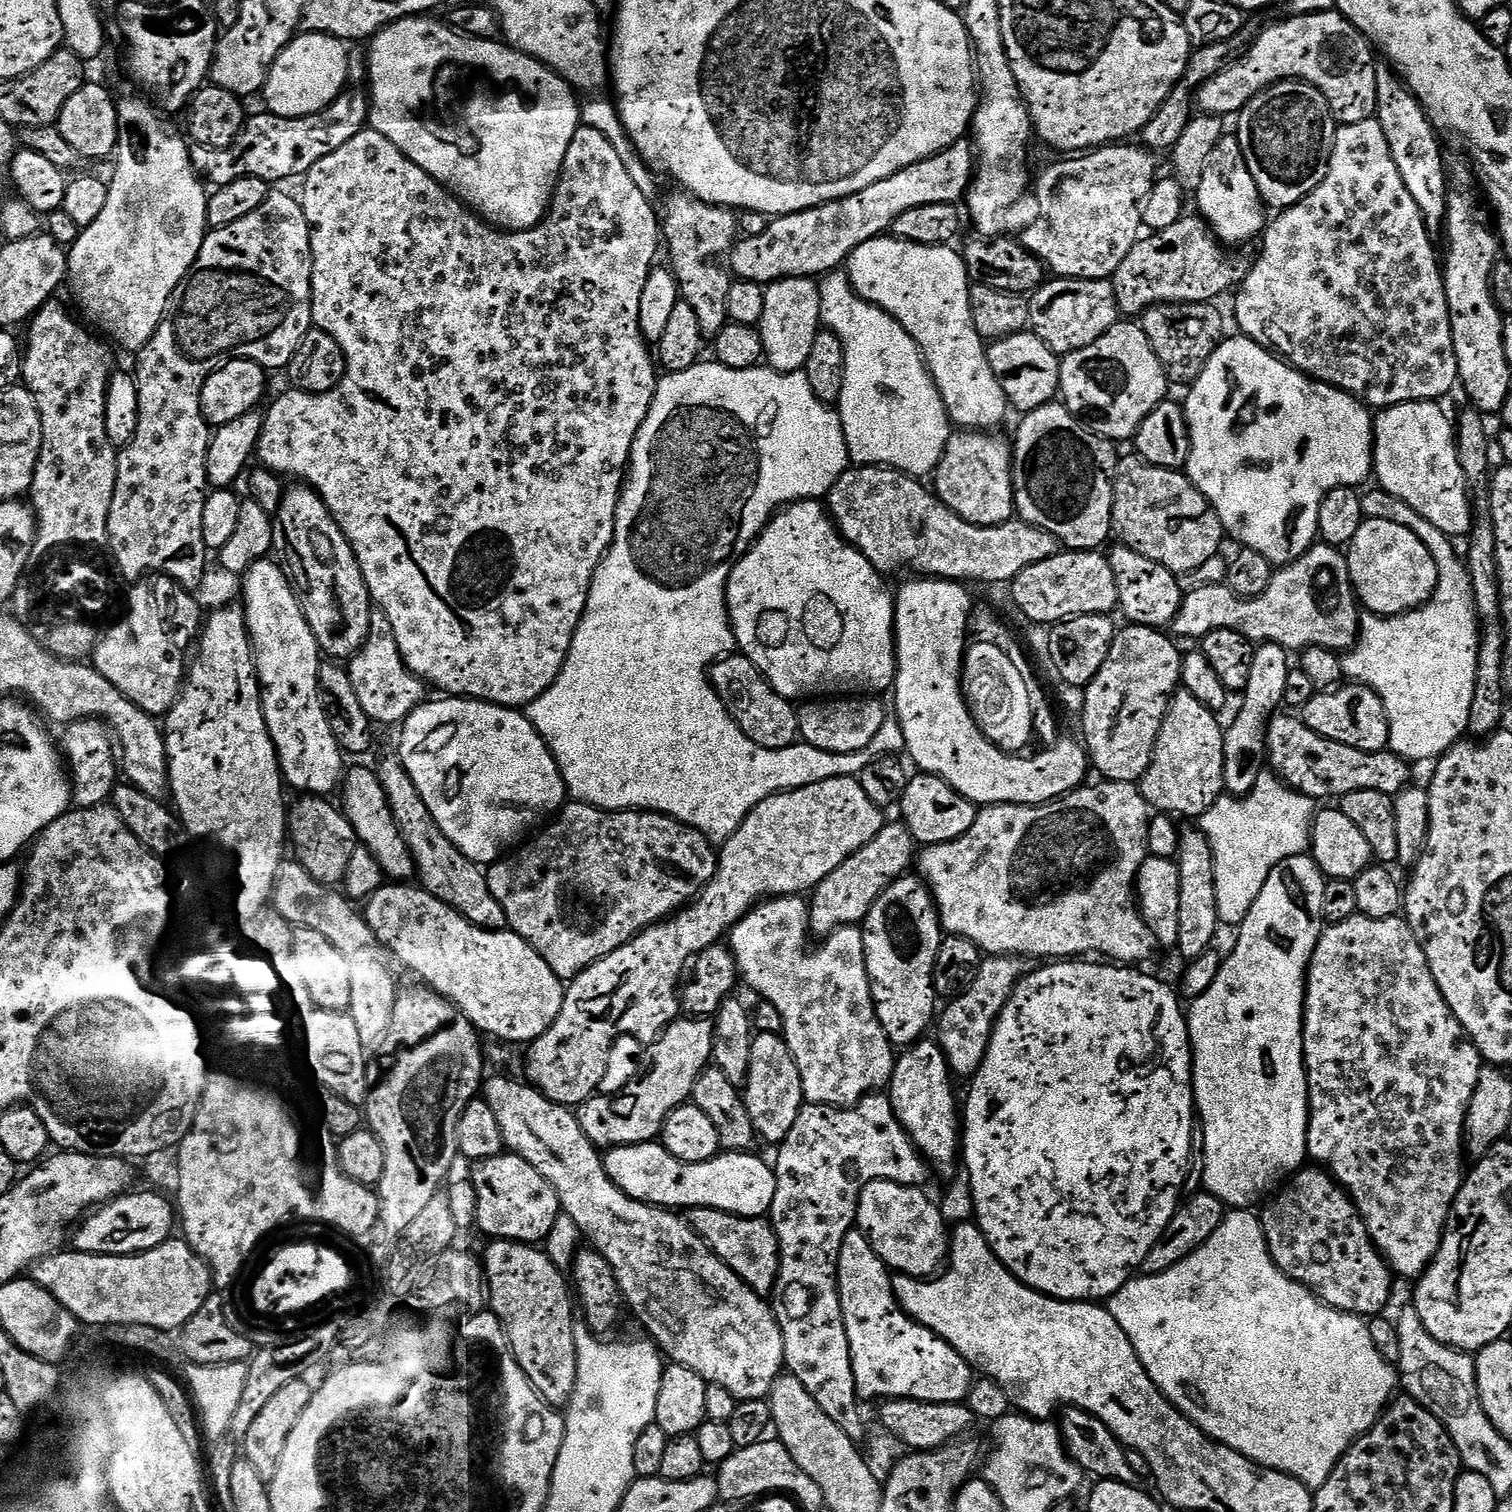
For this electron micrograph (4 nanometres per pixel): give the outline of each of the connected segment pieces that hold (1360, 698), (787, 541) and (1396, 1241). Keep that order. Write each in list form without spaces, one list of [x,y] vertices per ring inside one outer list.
[[[1344,682],[1331,690],[1317,691],[1302,708],[1302,719],[1304,725],[1310,730],[1322,734],[1322,738],[1342,742],[1342,746],[1354,746],[1358,750],[1367,752],[1383,752],[1388,748],[1390,726],[1388,715],[1382,706],[1382,698],[1378,698],[1376,691],[1373,688],[1367,688],[1365,684]]]
[[[797,500],[781,508],[768,521],[746,555],[732,566],[728,579],[728,619],[736,635],[736,648],[747,660],[754,662],[760,675],[779,696],[793,702],[804,702],[809,698],[872,698],[880,694],[876,692],[884,692],[887,688],[889,691],[896,683],[896,606],[893,593],[888,593],[884,580],[885,577],[870,566],[868,559],[841,536],[820,500]]]
[[[1357,914],[1346,918],[1346,922],[1325,927],[1308,967],[1308,985],[1304,987],[1304,1069],[1308,1075],[1309,1111],[1308,1155],[1347,1191],[1364,1220],[1370,1238],[1397,1277],[1420,1277],[1438,1254],[1444,1229],[1448,1227],[1452,1204],[1464,1185],[1466,1175],[1464,1119],[1470,1106],[1470,1098],[1474,1094],[1474,1086],[1478,1086],[1481,1067],[1480,1051],[1472,1045],[1472,1039],[1466,1034],[1458,1018],[1454,1018],[1446,998],[1442,998],[1442,990],[1438,990],[1434,982],[1434,974],[1426,962],[1426,954],[1418,938],[1414,938],[1407,919],[1400,916],[1366,918]]]

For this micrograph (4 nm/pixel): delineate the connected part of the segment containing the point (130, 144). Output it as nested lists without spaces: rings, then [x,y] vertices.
[[[143,95],[140,96],[128,96],[117,103],[116,169],[112,172],[112,180],[107,181],[106,206],[102,214],[79,233],[80,237],[73,242],[72,248],[70,244],[67,249],[66,277],[67,283],[72,283],[77,306],[84,311],[83,319],[93,329],[101,328],[96,330],[109,341],[117,340],[122,347],[133,350],[146,347],[164,321],[170,301],[185,283],[192,263],[198,258],[208,228],[209,198],[204,181],[196,175],[192,165],[189,141],[184,141],[179,130],[167,124],[163,120],[165,117]]]

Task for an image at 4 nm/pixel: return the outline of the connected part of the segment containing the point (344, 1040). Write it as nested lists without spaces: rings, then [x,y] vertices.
[[[313,1007],[312,1013],[304,1018],[304,1056],[308,1059],[308,1068],[316,1075],[321,1089],[346,1098],[346,1102],[363,1105],[368,1099],[370,1076],[368,1080],[368,1060],[362,1038],[358,1038],[358,1026],[347,1012],[322,1010]]]

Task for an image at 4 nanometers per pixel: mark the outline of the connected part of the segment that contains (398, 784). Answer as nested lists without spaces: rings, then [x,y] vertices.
[[[399,755],[386,757],[380,768],[375,769],[375,774],[394,814],[394,822],[408,843],[408,849],[416,863],[419,887],[458,910],[458,914],[462,914],[462,918],[474,926],[489,928],[491,932],[505,931],[508,928],[506,910],[502,910],[502,906],[498,906],[498,898],[490,894],[485,869],[466,858],[466,854],[462,854],[462,850],[458,850],[458,846],[454,846],[454,842],[442,834],[438,822],[434,822],[434,814],[430,814],[426,802],[422,802],[422,794],[418,794],[418,786],[414,786]]]

